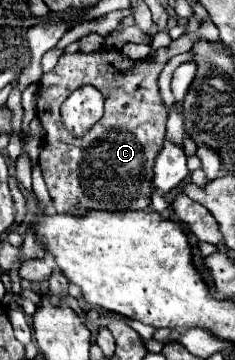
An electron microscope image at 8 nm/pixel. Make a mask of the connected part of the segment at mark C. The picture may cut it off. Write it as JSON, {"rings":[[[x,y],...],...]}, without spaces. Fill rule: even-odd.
{"rings":[[[208,18],[206,24],[202,24],[196,32],[186,32],[176,42],[170,44],[170,48],[160,48],[156,56],[150,60],[130,60],[122,56],[114,48],[98,50],[92,54],[76,52],[76,54],[62,54],[56,68],[42,76],[40,80],[40,94],[38,94],[38,118],[46,130],[46,142],[44,150],[40,154],[40,168],[44,182],[48,186],[48,192],[52,196],[54,208],[58,214],[86,214],[88,210],[146,210],[150,206],[150,192],[152,192],[152,168],[156,154],[160,152],[160,146],[164,146],[166,136],[166,118],[168,112],[162,106],[160,90],[158,90],[158,74],[162,72],[164,64],[182,52],[190,52],[194,42],[206,38],[218,40],[218,30],[214,22]],[[90,84],[98,88],[106,96],[106,108],[100,122],[92,126],[92,132],[88,138],[76,138],[72,132],[68,132],[60,118],[60,106],[72,94],[72,90],[78,90],[80,86]]]}

